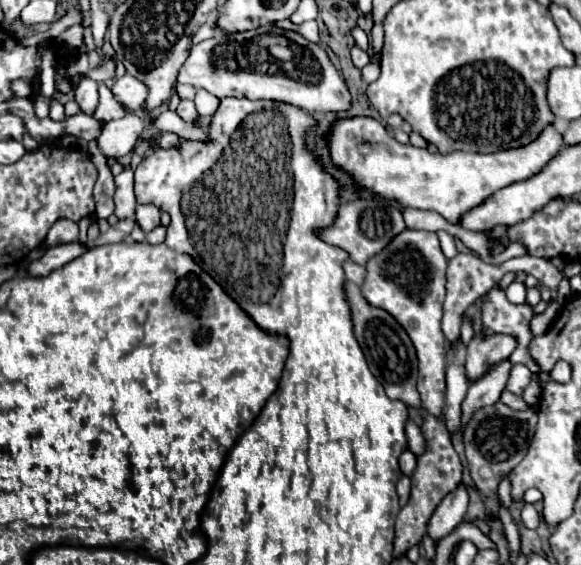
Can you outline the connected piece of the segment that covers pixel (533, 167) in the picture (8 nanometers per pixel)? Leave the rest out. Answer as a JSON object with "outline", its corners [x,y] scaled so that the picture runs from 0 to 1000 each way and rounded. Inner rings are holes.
{"outline":[[[606,207],[606,211],[578,214],[575,232],[568,239],[568,271],[571,271],[575,292],[606,306],[616,331],[637,335],[637,338],[657,345],[661,352],[685,356],[695,366],[713,366],[713,370],[726,370],[726,373],[757,377],[768,391],[775,391],[781,398],[792,398],[799,377],[830,363],[854,338],[861,338],[861,335],[867,335],[867,331],[874,331],[888,320],[902,320],[902,317],[916,313],[919,306],[926,306],[960,271],[964,260],[967,260],[967,239],[957,235],[957,228],[950,221],[943,221],[933,232],[933,239],[923,250],[909,253],[905,260],[857,267],[857,271],[843,271],[843,274],[802,271],[802,267],[781,267],[781,271],[761,274],[761,271],[740,271],[737,264],[692,257],[664,232],[664,225],[657,218],[651,218],[640,207]]]}

